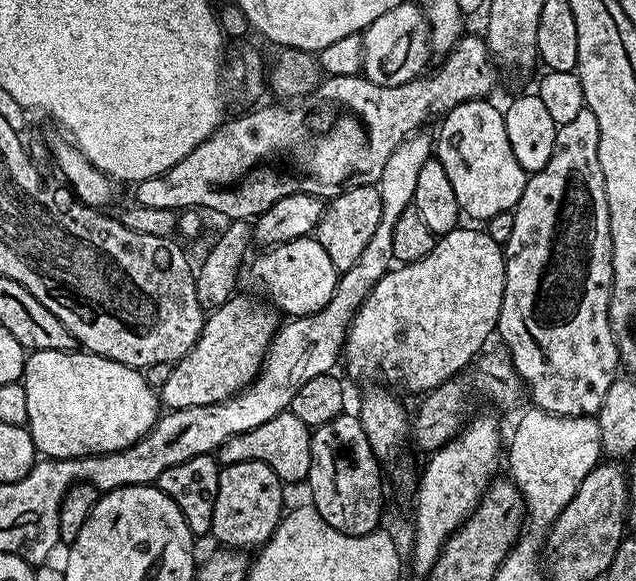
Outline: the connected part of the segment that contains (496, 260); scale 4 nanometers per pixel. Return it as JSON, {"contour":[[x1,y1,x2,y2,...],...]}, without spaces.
{"contour":[[461,226,443,234,435,245,424,257,418,261,405,262,404,264,395,266,384,274,380,280,377,281,376,287,366,296,364,303,354,313,353,319,350,321,350,329,346,335,346,342,343,345,343,362,350,376,364,377,366,379,376,379,384,377,392,383,400,383,412,391,420,391,419,393,427,393,451,378,461,374,474,360,475,357,483,350,482,346,486,339,497,330,500,304,503,302,504,291,504,263,505,252,503,246,500,246,490,235,486,233,483,228,474,227,478,229,470,229]]}

